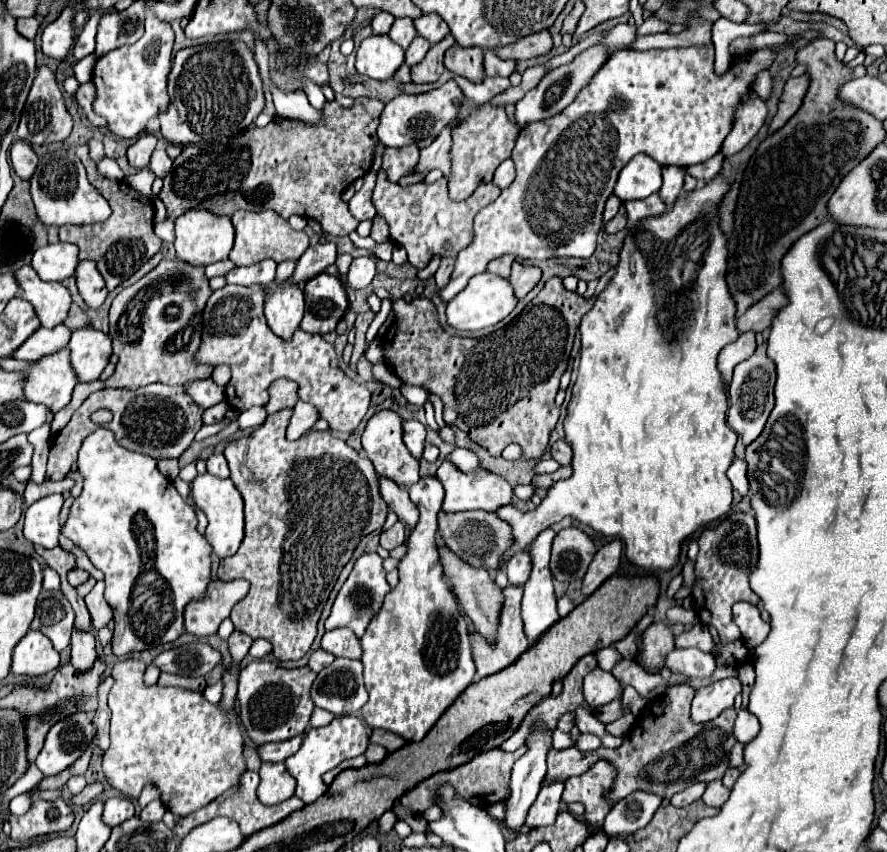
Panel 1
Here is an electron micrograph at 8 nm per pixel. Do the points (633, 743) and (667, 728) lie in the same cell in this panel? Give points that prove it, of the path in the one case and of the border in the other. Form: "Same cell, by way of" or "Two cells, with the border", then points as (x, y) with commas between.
Same cell, by way of (637, 743)

